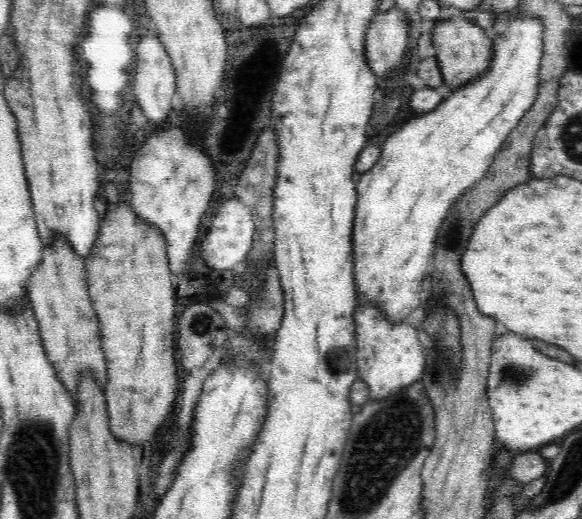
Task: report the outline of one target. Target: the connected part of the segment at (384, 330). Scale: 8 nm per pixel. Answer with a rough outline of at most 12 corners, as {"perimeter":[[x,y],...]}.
{"perimeter":[[358,299],[359,380],[370,400],[422,380],[417,330]]}

